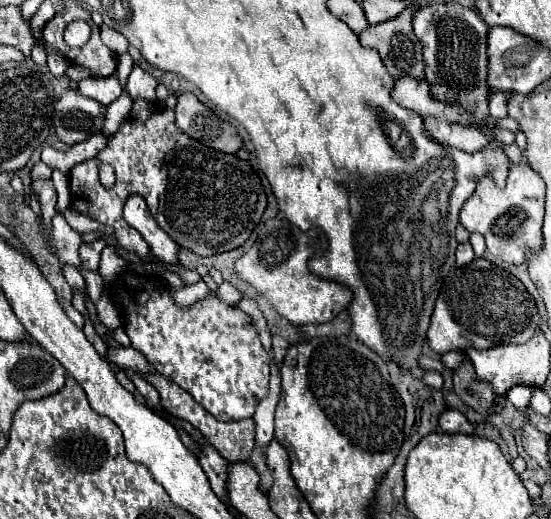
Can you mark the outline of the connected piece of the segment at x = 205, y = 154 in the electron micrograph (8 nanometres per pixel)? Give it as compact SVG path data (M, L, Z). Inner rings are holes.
M155 108L147 124L125 120L103 152L71 170L69 188L71 208L109 228L117 246L137 254L143 262L151 262L149 246L123 220L123 206L133 194L145 198L155 222L179 246L199 256L215 256L239 248L259 224L267 206L263 184L247 160L211 150L185 136L175 126L173 110L167 108ZM101 164L109 164L115 170L117 180L111 190L105 190L99 182Z

